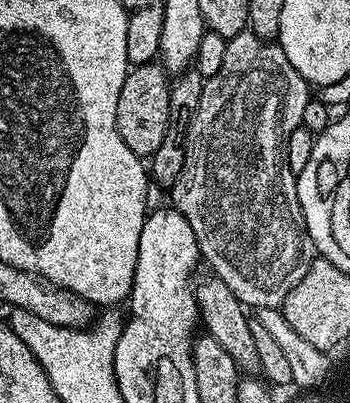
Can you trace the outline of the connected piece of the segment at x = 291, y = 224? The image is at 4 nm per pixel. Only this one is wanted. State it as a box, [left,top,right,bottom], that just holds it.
[169,31,317,310]

